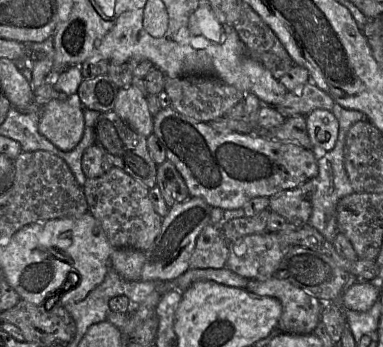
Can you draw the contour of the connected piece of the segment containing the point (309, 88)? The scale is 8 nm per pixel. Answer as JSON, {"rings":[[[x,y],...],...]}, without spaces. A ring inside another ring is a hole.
{"rings":[[[310,80],[295,91],[287,91],[283,100],[274,107],[284,118],[289,118],[296,115],[307,116],[315,109],[333,111],[334,104],[332,97]]]}

